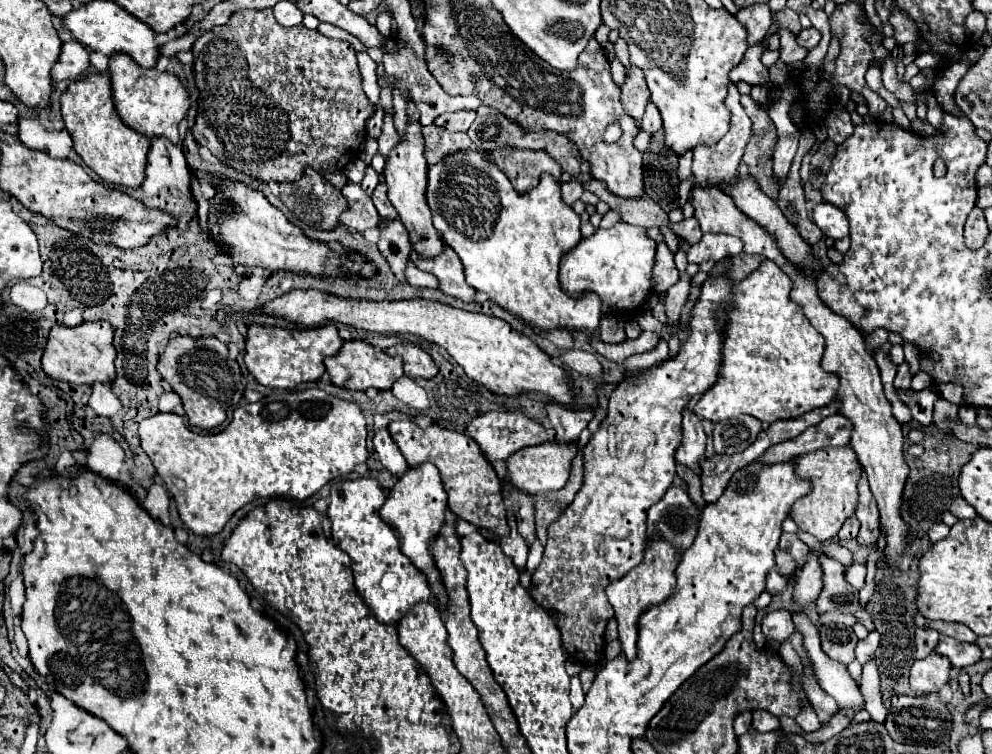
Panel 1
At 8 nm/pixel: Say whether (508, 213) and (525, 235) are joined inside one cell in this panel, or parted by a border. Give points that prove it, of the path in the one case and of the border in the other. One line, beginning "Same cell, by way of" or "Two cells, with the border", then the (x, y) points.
Same cell, by way of (516, 226)

